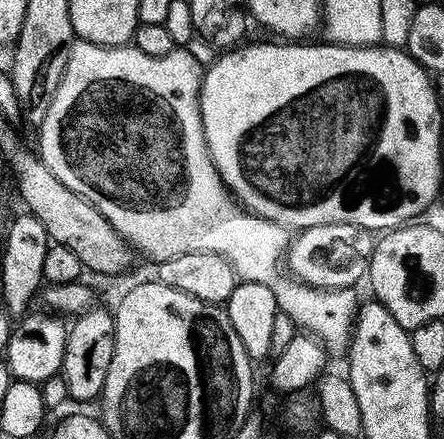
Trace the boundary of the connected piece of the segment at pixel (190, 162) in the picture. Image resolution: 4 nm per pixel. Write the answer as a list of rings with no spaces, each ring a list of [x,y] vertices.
[[[83,40],[73,41],[72,48],[68,52],[68,63],[60,81],[60,89],[56,91],[56,95],[52,97],[52,102],[48,105],[47,117],[38,126],[38,130],[40,130],[39,156],[46,164],[46,168],[50,168],[50,172],[54,172],[54,176],[58,176],[58,180],[62,180],[62,184],[66,184],[66,188],[70,188],[74,192],[78,192],[78,196],[90,200],[90,204],[94,204],[94,208],[98,208],[98,212],[102,212],[102,216],[106,216],[106,220],[110,220],[110,224],[128,241],[129,246],[135,248],[139,253],[141,250],[142,253],[156,258],[155,260],[163,260],[174,256],[182,256],[186,252],[218,252],[218,256],[230,260],[230,264],[236,269],[237,279],[246,282],[257,282],[272,289],[276,297],[276,303],[282,313],[294,319],[301,331],[315,334],[324,343],[324,348],[329,355],[343,355],[347,351],[348,343],[352,340],[352,327],[358,309],[355,294],[357,291],[352,288],[340,290],[316,289],[282,272],[282,263],[285,261],[285,255],[288,252],[290,243],[289,231],[283,226],[274,224],[265,218],[260,218],[244,209],[229,194],[228,187],[220,179],[216,165],[212,162],[204,136],[204,129],[202,128],[202,120],[200,119],[201,77],[202,64],[187,48],[174,49],[166,56],[146,56],[146,52],[138,52],[138,48],[131,44],[127,46],[99,46],[93,42]]]

